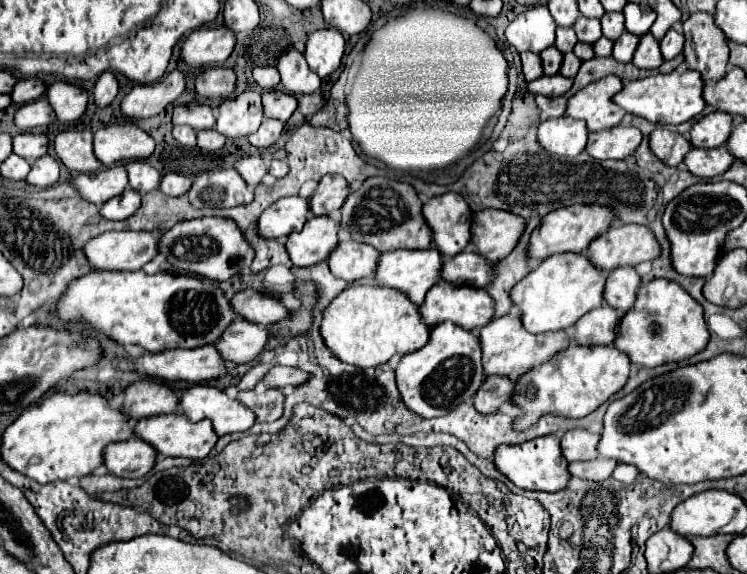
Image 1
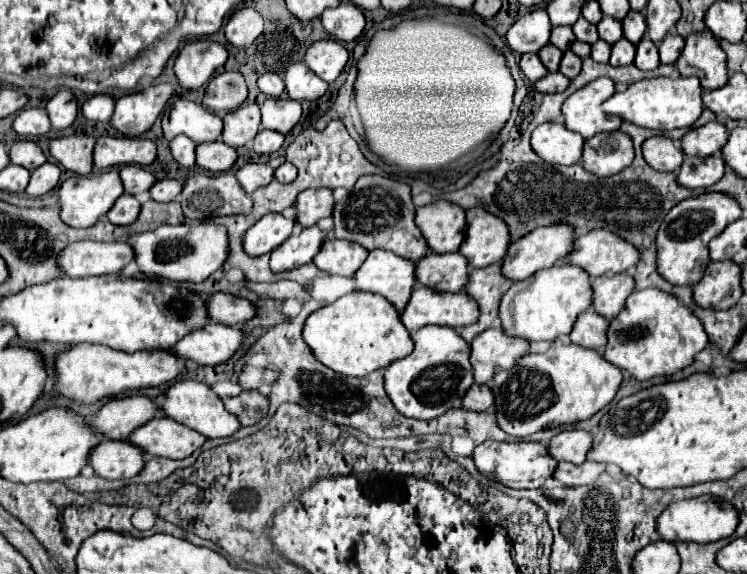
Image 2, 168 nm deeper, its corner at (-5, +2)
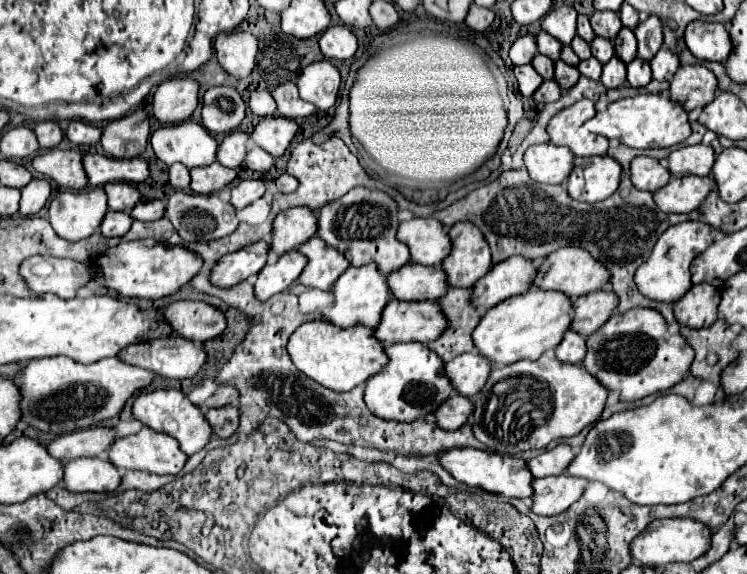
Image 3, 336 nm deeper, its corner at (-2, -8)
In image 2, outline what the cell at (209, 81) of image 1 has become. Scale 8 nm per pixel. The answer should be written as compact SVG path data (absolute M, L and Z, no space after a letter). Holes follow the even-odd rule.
M222 72L208 82L202 104L212 112L232 112L240 108L246 96L244 76L240 72Z

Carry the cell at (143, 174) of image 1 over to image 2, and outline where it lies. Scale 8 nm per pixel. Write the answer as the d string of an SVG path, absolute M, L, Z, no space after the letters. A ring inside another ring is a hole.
M122 166L120 168L120 180L122 180L124 192L132 194L132 196L150 190L152 184L156 182L156 178L140 166Z

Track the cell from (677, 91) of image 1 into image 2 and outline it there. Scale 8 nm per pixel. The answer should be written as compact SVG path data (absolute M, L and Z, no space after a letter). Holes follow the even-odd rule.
M644 78L640 82L630 84L624 92L612 94L602 110L606 114L628 120L640 128L650 130L674 130L674 128L690 128L702 114L702 86L698 78Z

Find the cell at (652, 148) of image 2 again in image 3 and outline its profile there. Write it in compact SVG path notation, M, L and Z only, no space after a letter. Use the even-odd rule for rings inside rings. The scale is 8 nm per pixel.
M637 156L631 162L631 180L635 184L635 188L639 190L649 190L649 192L657 192L659 188L663 188L671 178L669 168L661 166L661 162L657 158L651 156Z

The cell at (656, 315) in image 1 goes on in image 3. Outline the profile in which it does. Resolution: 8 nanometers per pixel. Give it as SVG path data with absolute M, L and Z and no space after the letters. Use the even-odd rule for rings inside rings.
M655 308L615 312L595 334L587 338L587 348L583 366L609 390L617 390L621 400L627 402L669 390L687 376L695 358L691 344L681 332L669 336L667 322Z

